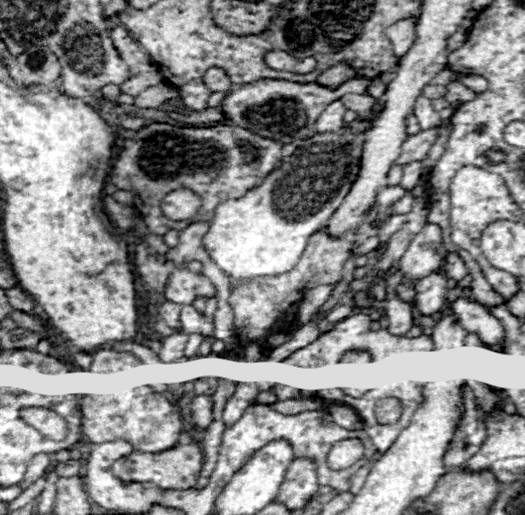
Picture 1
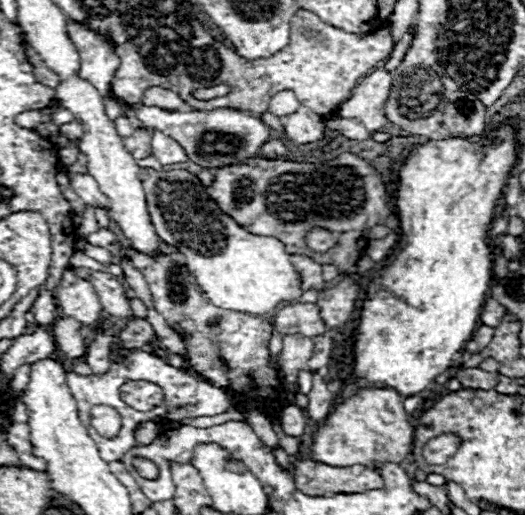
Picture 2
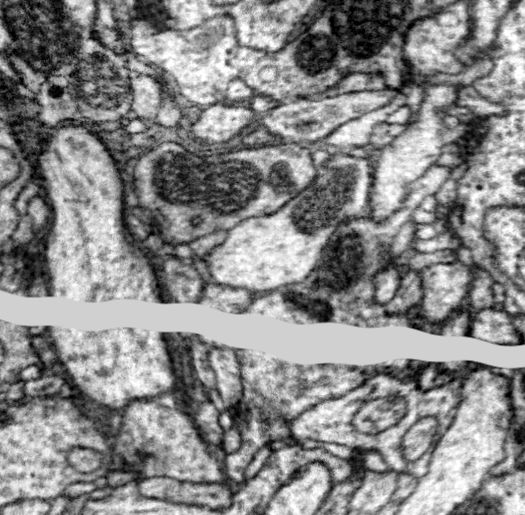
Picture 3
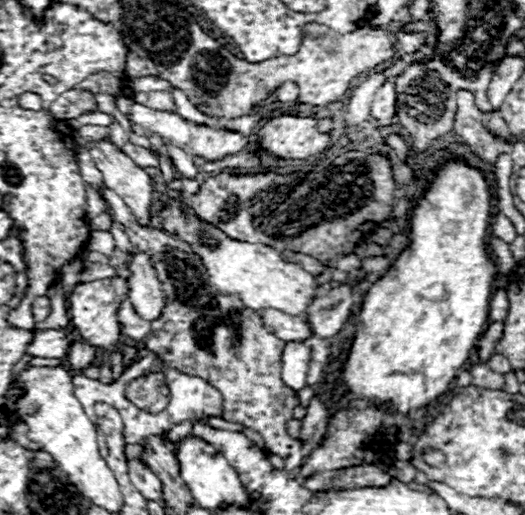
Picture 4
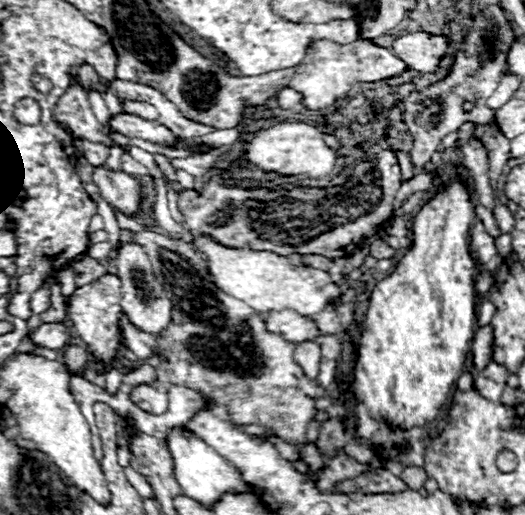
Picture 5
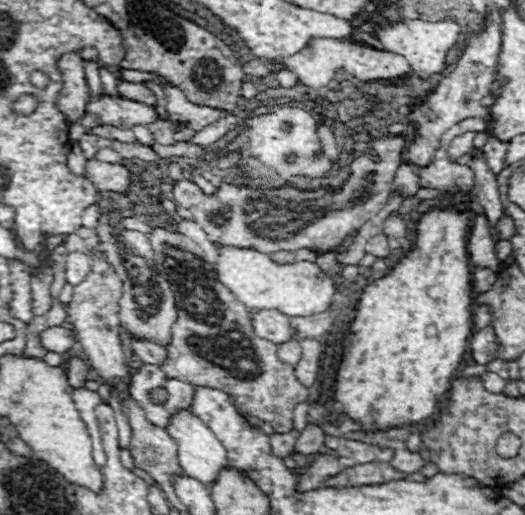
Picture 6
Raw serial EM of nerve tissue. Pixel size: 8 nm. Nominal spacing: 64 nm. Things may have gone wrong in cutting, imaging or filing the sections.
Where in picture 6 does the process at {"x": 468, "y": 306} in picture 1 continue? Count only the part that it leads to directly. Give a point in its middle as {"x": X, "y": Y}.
{"x": 56, "y": 340}

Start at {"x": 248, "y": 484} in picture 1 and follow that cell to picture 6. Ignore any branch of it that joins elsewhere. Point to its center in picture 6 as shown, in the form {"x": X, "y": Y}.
{"x": 200, "y": 453}

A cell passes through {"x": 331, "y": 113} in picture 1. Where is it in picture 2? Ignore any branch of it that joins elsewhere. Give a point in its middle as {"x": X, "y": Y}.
{"x": 167, "y": 151}

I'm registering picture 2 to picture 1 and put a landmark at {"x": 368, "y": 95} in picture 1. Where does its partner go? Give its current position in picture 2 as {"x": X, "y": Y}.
{"x": 132, "y": 127}

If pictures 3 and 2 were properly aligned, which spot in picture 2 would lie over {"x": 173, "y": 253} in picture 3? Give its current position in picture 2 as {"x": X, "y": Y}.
{"x": 344, "y": 274}

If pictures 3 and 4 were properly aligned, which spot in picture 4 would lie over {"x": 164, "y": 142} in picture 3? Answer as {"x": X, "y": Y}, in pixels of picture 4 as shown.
{"x": 356, "y": 150}

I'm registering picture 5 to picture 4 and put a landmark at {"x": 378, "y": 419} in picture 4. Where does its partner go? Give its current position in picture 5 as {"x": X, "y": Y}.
{"x": 390, "y": 423}

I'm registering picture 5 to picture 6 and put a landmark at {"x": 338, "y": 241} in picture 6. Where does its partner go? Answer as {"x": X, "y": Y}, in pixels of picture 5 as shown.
{"x": 347, "y": 245}

